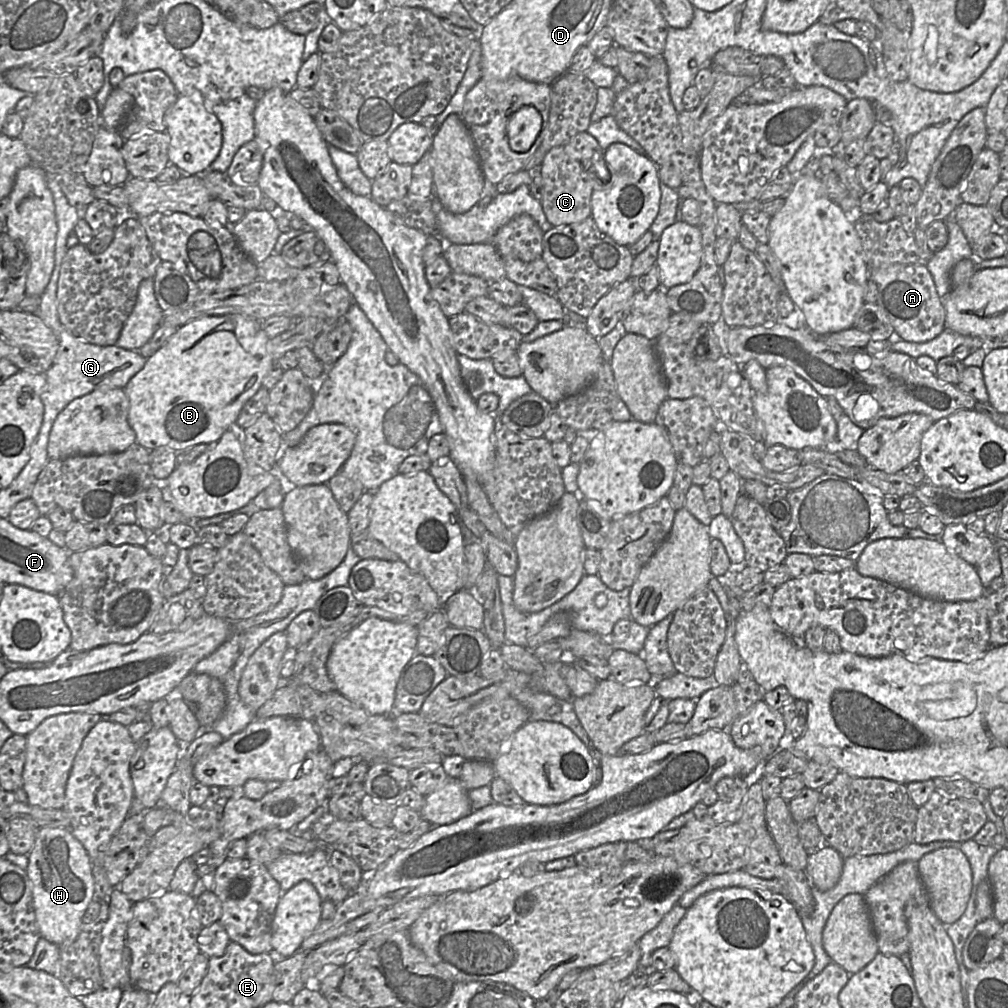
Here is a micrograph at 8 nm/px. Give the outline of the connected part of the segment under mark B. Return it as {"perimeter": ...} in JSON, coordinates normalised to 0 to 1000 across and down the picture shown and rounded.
{"perimeter":[[[239,312],[200,313],[178,324],[165,341],[159,344],[145,357],[145,361],[141,367],[129,376],[123,386],[129,400],[127,420],[134,429],[134,439],[147,446],[164,443],[174,448],[179,448],[193,441],[216,438],[222,429],[225,428],[231,420],[234,420],[242,401],[261,384],[261,376],[265,373],[272,358],[265,346],[266,339],[267,335],[259,323],[259,318]]]}

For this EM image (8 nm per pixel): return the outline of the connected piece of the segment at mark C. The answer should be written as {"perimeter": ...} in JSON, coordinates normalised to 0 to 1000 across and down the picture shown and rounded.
{"perimeter":[[[581,130],[567,136],[563,142],[549,146],[537,162],[538,198],[541,214],[549,224],[574,221],[586,213],[585,196],[588,188],[598,188],[594,166],[599,163],[593,141]]]}

